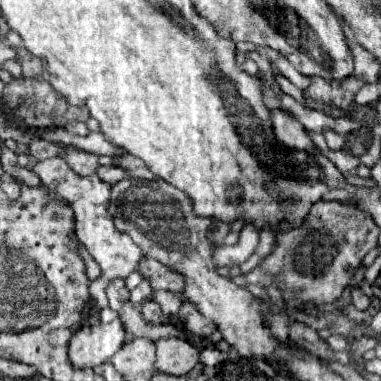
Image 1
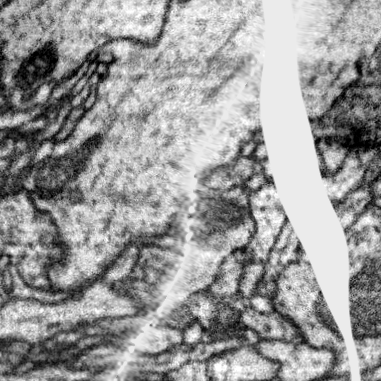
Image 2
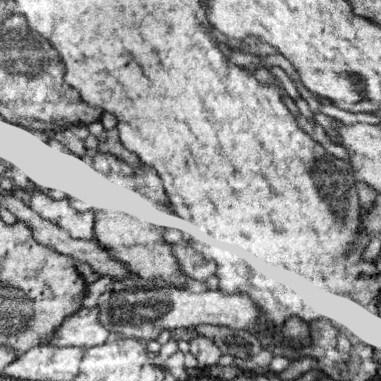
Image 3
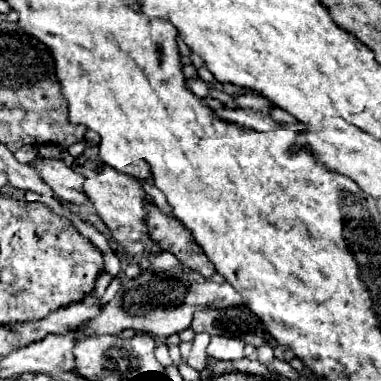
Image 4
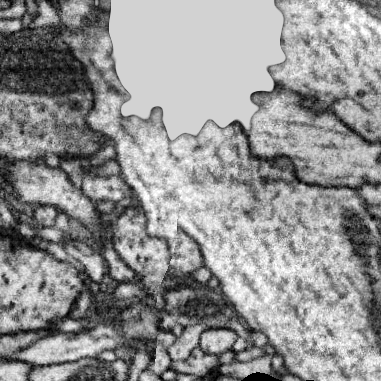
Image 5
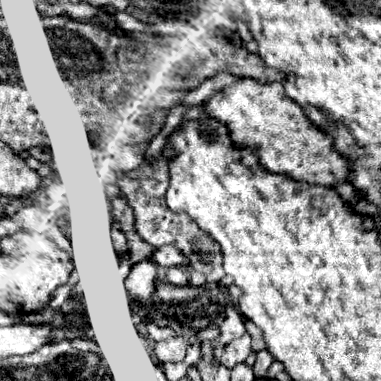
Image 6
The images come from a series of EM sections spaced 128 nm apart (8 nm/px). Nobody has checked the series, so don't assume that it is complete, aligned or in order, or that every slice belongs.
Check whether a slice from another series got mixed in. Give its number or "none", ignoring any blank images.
none

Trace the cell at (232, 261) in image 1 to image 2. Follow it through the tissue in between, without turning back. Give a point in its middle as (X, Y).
(155, 257)

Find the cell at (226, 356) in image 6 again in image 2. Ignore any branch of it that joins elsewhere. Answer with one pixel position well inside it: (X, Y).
(158, 340)

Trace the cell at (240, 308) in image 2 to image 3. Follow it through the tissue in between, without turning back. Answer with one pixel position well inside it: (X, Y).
(83, 329)

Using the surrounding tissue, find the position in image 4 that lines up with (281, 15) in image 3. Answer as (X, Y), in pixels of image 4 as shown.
(261, 36)

